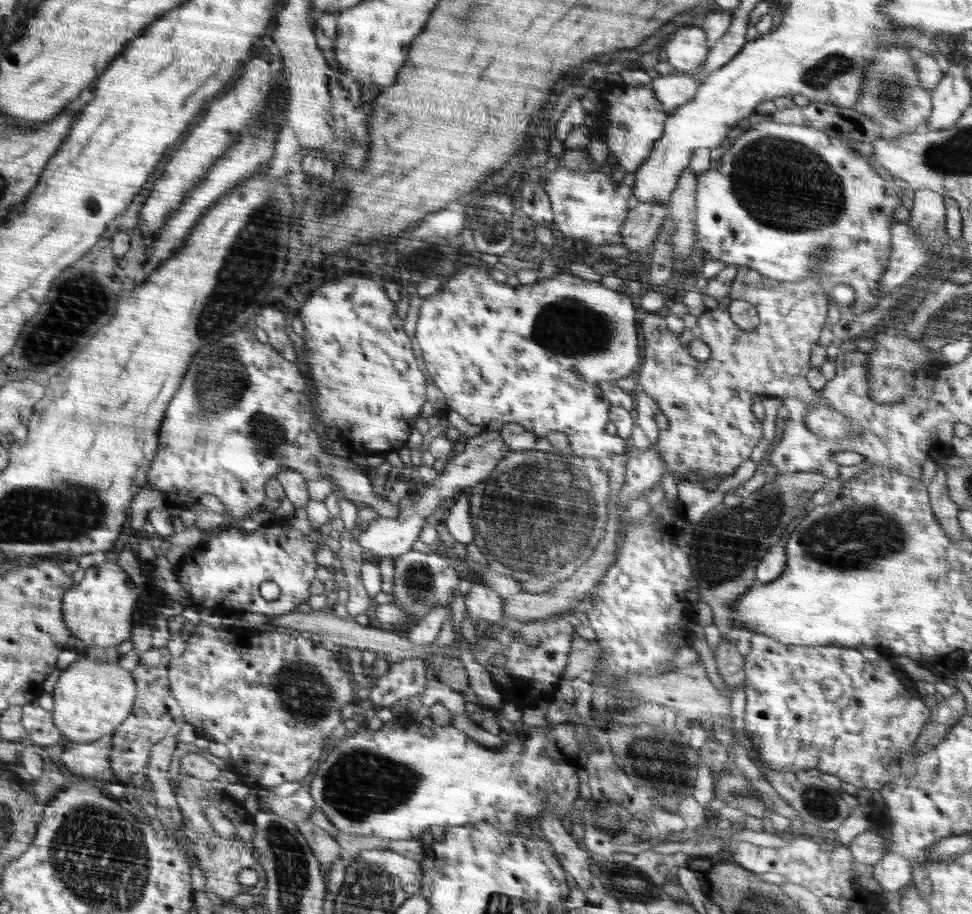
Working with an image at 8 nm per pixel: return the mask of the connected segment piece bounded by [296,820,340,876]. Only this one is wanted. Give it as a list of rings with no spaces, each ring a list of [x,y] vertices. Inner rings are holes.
[[[309,820],[298,821],[296,826],[309,844],[313,855],[320,862],[320,870],[323,876],[326,876],[332,867],[332,863],[339,860],[340,845],[329,833]]]

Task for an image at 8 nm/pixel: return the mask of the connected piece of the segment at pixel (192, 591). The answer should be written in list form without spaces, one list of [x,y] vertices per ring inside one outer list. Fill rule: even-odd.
[[[303,513],[277,519],[250,534],[228,527],[217,536],[210,536],[204,548],[189,551],[175,571],[180,585],[188,593],[189,606],[193,608],[208,608],[212,614],[221,617],[240,617],[246,612],[281,615],[308,603],[310,584],[316,579],[315,570],[320,566],[314,553],[327,553],[322,544],[322,532],[312,527]],[[268,580],[276,582],[280,588],[280,595],[274,601],[266,601],[260,595],[260,584]]]

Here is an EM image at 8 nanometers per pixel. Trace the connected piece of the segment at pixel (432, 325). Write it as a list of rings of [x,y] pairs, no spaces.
[[[474,266],[460,268],[441,286],[441,292],[430,295],[419,306],[419,316],[416,326],[415,338],[423,354],[425,370],[434,379],[436,386],[443,392],[446,404],[458,412],[470,424],[480,426],[483,432],[499,431],[508,423],[520,423],[520,426],[535,433],[536,436],[546,437],[550,431],[562,431],[568,435],[568,446],[572,447],[573,456],[580,458],[611,457],[614,454],[623,454],[628,442],[618,436],[612,436],[606,431],[608,412],[612,404],[602,394],[598,384],[600,382],[617,381],[619,378],[630,377],[636,372],[640,364],[640,346],[638,345],[638,328],[636,328],[636,308],[633,301],[619,291],[613,291],[597,281],[586,281],[568,272],[566,268],[548,279],[541,278],[531,285],[513,287],[508,283],[497,282],[490,277],[488,270],[478,269]]]

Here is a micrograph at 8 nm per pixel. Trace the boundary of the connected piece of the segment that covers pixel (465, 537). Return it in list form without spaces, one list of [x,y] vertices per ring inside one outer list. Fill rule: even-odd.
[[[466,492],[456,497],[456,501],[448,514],[446,528],[448,534],[452,536],[449,541],[450,546],[460,549],[473,542],[474,529],[472,528],[470,516],[470,502]]]

